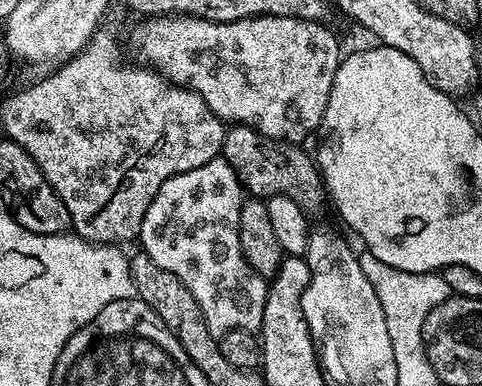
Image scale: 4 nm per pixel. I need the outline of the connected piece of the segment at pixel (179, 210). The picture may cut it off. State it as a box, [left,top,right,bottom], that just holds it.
[139,156,269,335]

